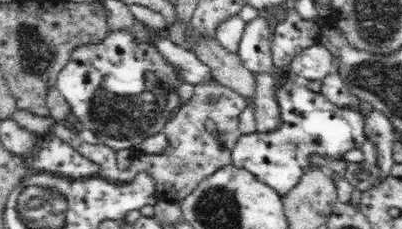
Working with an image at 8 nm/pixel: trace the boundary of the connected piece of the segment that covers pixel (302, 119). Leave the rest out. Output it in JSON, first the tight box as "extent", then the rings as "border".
{"extent":[232,80,367,197],"border":[[[291,80],[285,81],[281,87],[276,89],[276,100],[278,101],[281,123],[273,131],[240,135],[239,141],[232,151],[232,163],[237,167],[247,168],[253,175],[259,178],[279,192],[283,197],[289,193],[293,186],[301,179],[301,175],[310,167],[311,155],[322,155],[331,159],[340,159],[351,149],[360,149],[367,138],[364,132],[366,115],[358,109],[337,107],[331,103],[321,92],[313,92],[305,85]]]}

